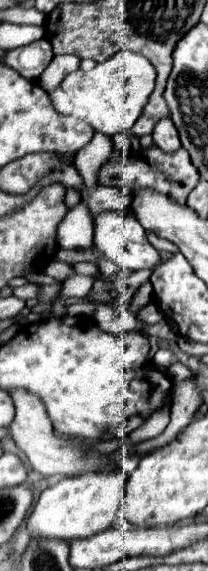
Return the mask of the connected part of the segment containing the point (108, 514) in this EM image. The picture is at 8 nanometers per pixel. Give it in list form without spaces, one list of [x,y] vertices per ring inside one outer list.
[[[117,470],[117,472],[93,472],[85,476],[73,476],[73,478],[63,478],[55,486],[47,488],[31,516],[27,518],[27,534],[29,538],[45,538],[45,540],[63,540],[71,542],[77,538],[89,538],[97,532],[103,532],[111,528],[115,522],[115,514],[119,510],[121,498],[125,494],[125,482],[127,482],[127,472]]]

